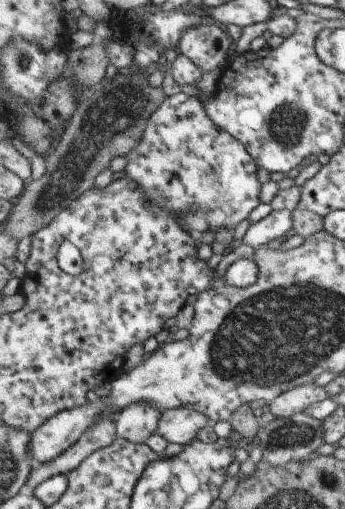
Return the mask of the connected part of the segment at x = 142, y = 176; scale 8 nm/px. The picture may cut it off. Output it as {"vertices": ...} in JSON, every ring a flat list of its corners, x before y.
{"vertices":[[182,91,167,98,149,118,143,140,126,155,126,160,126,178,139,184,145,196,149,196,149,204,175,212,181,228,191,234,221,228,235,230,261,204,263,184,257,176,256,160,253,160,248,148,209,116,203,99]]}

